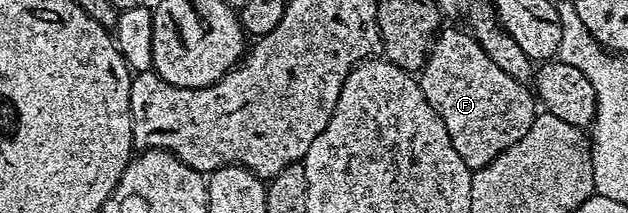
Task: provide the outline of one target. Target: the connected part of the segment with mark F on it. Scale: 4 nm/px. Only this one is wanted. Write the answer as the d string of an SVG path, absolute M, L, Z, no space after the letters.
M443 28L430 47L418 77L424 99L444 119L452 147L472 171L492 163L501 152L524 138L536 116L536 97L527 86L500 70L469 32Z

